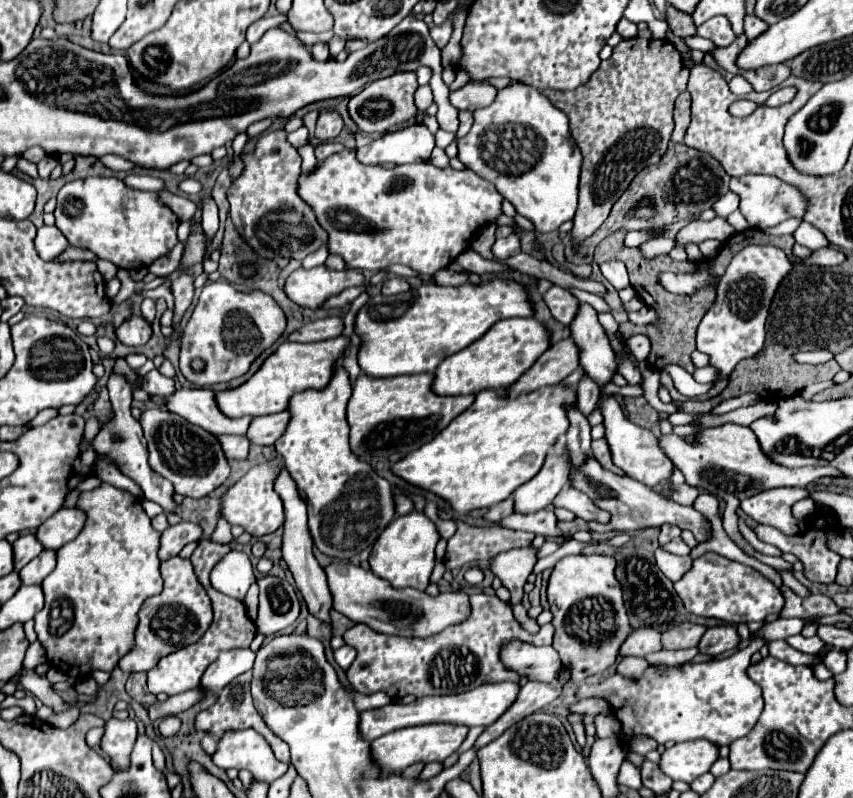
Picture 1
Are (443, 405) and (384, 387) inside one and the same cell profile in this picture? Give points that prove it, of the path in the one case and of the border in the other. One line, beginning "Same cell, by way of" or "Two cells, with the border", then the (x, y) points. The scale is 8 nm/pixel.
Same cell, by way of (410, 394)

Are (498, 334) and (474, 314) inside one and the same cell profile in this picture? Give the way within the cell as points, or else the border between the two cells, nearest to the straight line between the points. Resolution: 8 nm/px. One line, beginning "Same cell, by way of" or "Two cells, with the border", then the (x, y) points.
Two cells, with the border (444, 360), (448, 356), (463, 350), (472, 342), (478, 340), (478, 338), (481, 338), (500, 320), (515, 317), (532, 317)

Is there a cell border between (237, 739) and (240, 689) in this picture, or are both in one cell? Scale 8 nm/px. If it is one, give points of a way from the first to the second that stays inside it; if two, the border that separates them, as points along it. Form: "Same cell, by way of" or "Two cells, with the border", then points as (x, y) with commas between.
Two cells, with the border (217, 739), (220, 739), (224, 732), (227, 731), (254, 729), (268, 741), (269, 747), (272, 747), (276, 758), (287, 765)

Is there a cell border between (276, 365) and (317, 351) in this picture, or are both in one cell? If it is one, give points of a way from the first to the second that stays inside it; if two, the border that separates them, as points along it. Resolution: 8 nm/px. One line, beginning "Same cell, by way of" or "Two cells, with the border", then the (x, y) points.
Same cell, by way of (288, 354)

